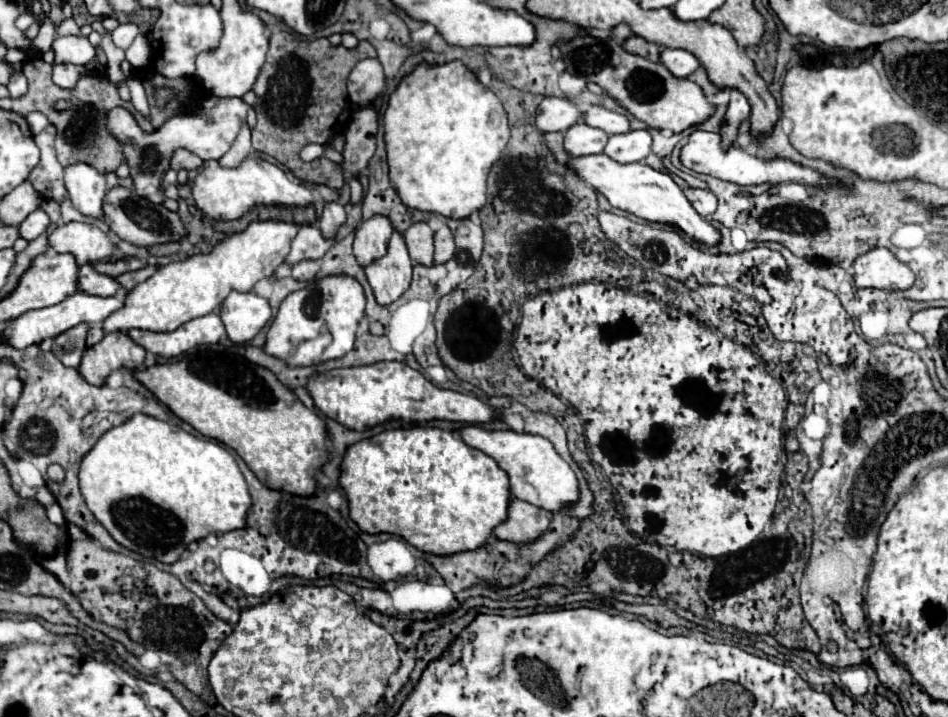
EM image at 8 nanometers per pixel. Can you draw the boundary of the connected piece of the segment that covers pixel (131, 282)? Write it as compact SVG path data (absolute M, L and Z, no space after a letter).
M143 268L143 270L137 270L137 272L127 272L127 274L117 276L117 282L121 284L121 288L131 290L131 288L135 288L139 282L147 280L151 274L153 274L153 268L151 268L151 270L145 270L145 268Z

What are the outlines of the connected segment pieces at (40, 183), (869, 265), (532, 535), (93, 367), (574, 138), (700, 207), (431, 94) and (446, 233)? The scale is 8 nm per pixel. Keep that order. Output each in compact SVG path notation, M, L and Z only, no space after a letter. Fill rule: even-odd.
M47 126L35 136L35 144L41 150L41 160L37 168L29 174L29 182L45 200L61 202L67 196L67 190L63 184L63 166L57 162L53 140L55 126Z
M873 248L859 256L853 264L857 288L879 290L907 290L915 282L915 274L903 262L899 262L887 248Z
M513 498L509 506L509 518L495 528L495 536L513 544L527 544L543 536L549 530L549 522L551 518L547 510Z
M125 332L105 334L103 340L85 350L79 374L93 386L103 386L107 376L119 368L139 368L145 350L137 346Z
M583 122L573 124L573 128L569 128L565 134L565 150L571 156L585 156L585 154L599 154L603 152L609 136L599 130L599 128L591 128Z
M685 188L683 190L691 206L701 214L701 216L711 216L717 208L717 198L709 190L695 190L695 188Z
M455 60L455 62L441 64L441 66L419 64L411 74L407 74L401 80L397 90L391 94L383 122L385 122L385 146L387 146L389 180L397 188L397 194L401 196L401 202L407 208L415 208L415 210L423 210L423 212L435 212L435 214L441 214L441 216L453 218L453 220L463 220L463 218L469 218L471 212L477 212L487 204L487 176L489 176L491 166L499 160L499 156L501 156L501 152L503 152L503 148L505 148L505 144L509 140L509 124L507 124L507 114L503 110L501 100L487 86L483 86L477 80L477 76L463 62Z
M443 226L437 234L435 234L435 264L445 264L453 258L455 254L455 242L453 242L453 234L447 226Z

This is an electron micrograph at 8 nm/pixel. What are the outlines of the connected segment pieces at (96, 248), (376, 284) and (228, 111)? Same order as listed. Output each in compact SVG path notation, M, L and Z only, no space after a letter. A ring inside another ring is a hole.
M69 222L57 226L49 234L49 246L55 252L73 254L79 266L109 260L109 256L115 252L115 244L111 242L111 236L101 232L97 226L89 226L81 222Z
M393 232L387 254L365 268L377 304L387 306L395 302L409 288L411 270L413 260L409 258L405 240L399 232Z
M203 94L203 98L199 98L197 110L193 110L191 114L167 120L159 130L151 134L139 128L135 118L125 108L113 108L109 112L107 128L125 146L125 156L131 168L131 178L135 182L137 194L145 196L153 204L161 204L165 200L165 194L161 192L163 190L161 182L163 182L163 174L169 170L169 160L173 152L177 148L187 148L205 160L219 160L231 148L241 124L245 122L245 116L247 116L247 104L243 100L239 98L219 100L215 96Z

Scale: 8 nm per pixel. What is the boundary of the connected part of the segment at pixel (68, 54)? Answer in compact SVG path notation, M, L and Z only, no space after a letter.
M63 36L55 38L51 50L55 52L57 64L81 64L85 66L93 56L95 50L91 48L89 40L85 36Z

